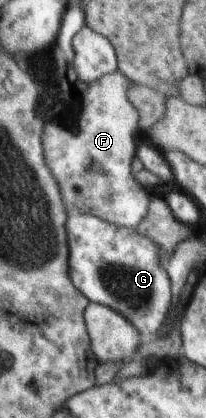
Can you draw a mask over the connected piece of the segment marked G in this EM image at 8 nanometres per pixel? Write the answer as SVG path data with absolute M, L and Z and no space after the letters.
M72 212L70 220L66 220L66 234L69 236L70 276L73 283L81 289L92 302L108 304L122 312L138 328L143 340L157 337L158 330L166 323L166 316L170 313L172 304L172 281L164 264L160 264L161 248L150 238L136 229L121 227L102 220L102 217L92 216L90 213Z

